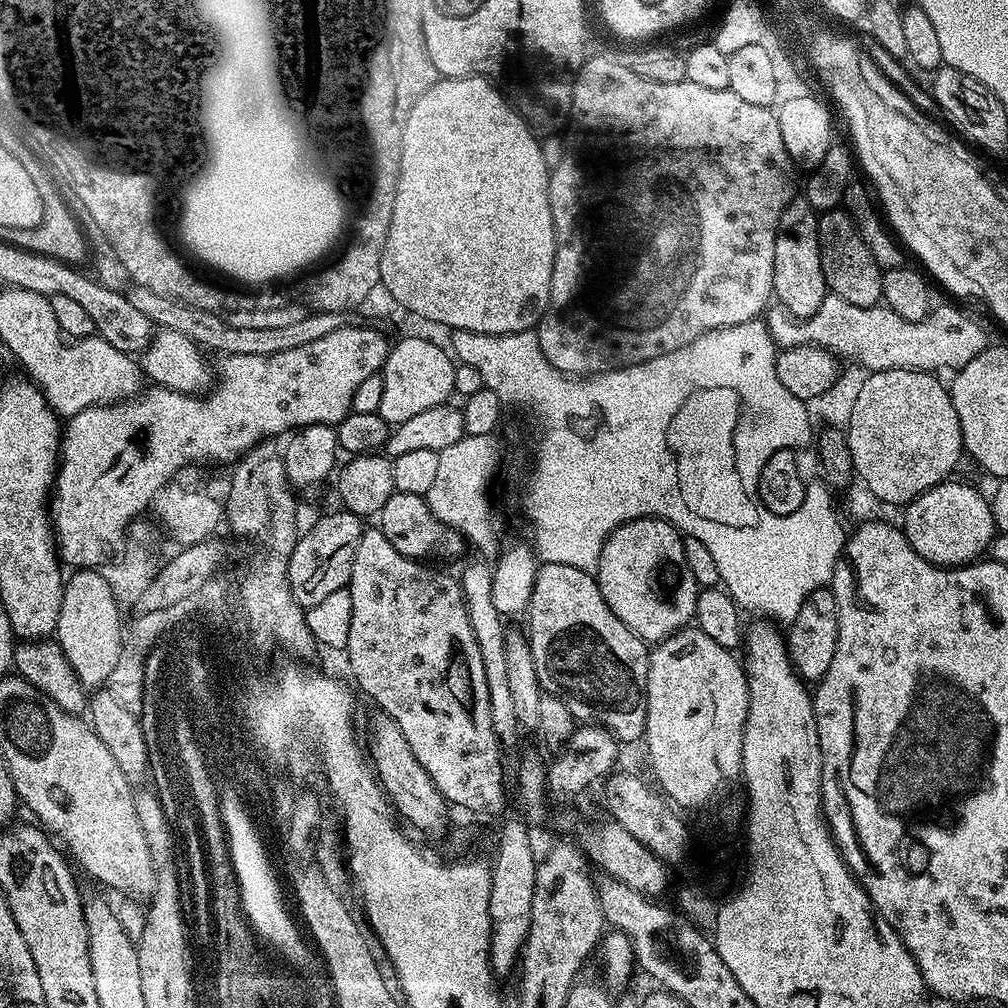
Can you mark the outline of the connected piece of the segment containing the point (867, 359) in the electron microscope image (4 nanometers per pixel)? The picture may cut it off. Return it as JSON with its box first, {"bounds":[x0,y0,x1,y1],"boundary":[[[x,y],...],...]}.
{"bounds":[764,293,988,373],"boundary":[[[828,293],[824,296],[818,310],[805,320],[798,320],[779,306],[771,307],[765,315],[764,321],[768,327],[772,341],[779,349],[796,348],[798,345],[813,344],[825,348],[833,355],[846,358],[851,363],[862,367],[868,372],[881,372],[888,369],[913,369],[916,372],[937,373],[938,370],[957,372],[988,347],[983,328],[970,317],[962,314],[950,304],[935,305],[924,320],[910,323],[909,320],[895,314],[885,304],[874,307],[854,306],[838,295]]]}

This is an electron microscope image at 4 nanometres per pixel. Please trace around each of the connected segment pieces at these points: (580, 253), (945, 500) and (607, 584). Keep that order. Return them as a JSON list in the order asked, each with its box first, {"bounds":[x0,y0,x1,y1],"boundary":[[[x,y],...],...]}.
[{"bounds":[535,55,798,378],"boundary":[[[589,55],[572,82],[571,128],[572,137],[567,137],[562,162],[551,169],[548,177],[556,253],[548,308],[535,329],[542,354],[559,372],[583,378],[653,360],[694,342],[708,331],[755,320],[773,303],[776,231],[780,228],[782,210],[786,210],[788,203],[797,195],[798,168],[790,154],[786,154],[782,130],[778,130],[778,118],[772,108],[753,106],[728,88],[709,90],[689,80],[650,82],[650,78],[638,78],[627,63],[620,61],[619,64],[608,56]]]},{"bounds":[903,482,998,566],"boundary":[[[945,482],[926,490],[903,509],[904,537],[923,560],[937,566],[973,563],[989,551],[992,537],[998,532],[989,497],[983,496],[978,489],[971,488],[968,484],[952,483]]]},{"bounds":[596,516,698,642],"boundary":[[[644,516],[615,528],[602,546],[600,565],[596,567],[596,582],[602,590],[602,598],[610,610],[638,639],[645,642],[659,642],[672,636],[680,628],[689,627],[696,614],[696,593],[698,585],[690,566],[686,566],[686,554],[681,533],[667,520]]]}]

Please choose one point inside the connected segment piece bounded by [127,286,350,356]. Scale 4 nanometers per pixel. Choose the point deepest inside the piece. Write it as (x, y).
(212, 330)

